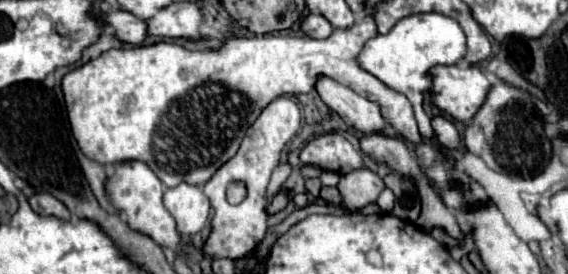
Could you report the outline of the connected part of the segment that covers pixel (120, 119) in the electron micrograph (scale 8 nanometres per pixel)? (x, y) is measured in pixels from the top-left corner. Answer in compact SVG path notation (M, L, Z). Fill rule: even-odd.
M365 16L357 24L345 30L335 30L331 38L315 40L315 38L293 38L293 36L263 36L263 38L233 38L227 40L219 52L197 52L185 50L179 44L151 44L151 46L135 46L135 48L117 48L107 50L99 58L89 60L87 64L71 70L63 78L63 94L67 116L71 124L71 132L81 148L81 152L99 162L99 164L121 164L129 160L145 162L165 186L177 186L179 182L191 182L203 186L211 180L211 176L229 162L247 132L253 120L259 116L263 106L267 106L273 98L283 94L303 94L311 92L321 76L333 78L353 92L379 102L383 116L387 122L401 132L409 142L419 142L421 134L417 130L417 122L413 116L411 102L383 86L377 80L357 80L359 68L355 58L359 56L363 44L377 36L377 26L371 16ZM187 96L187 104L183 106L183 124L181 124L181 104Z

